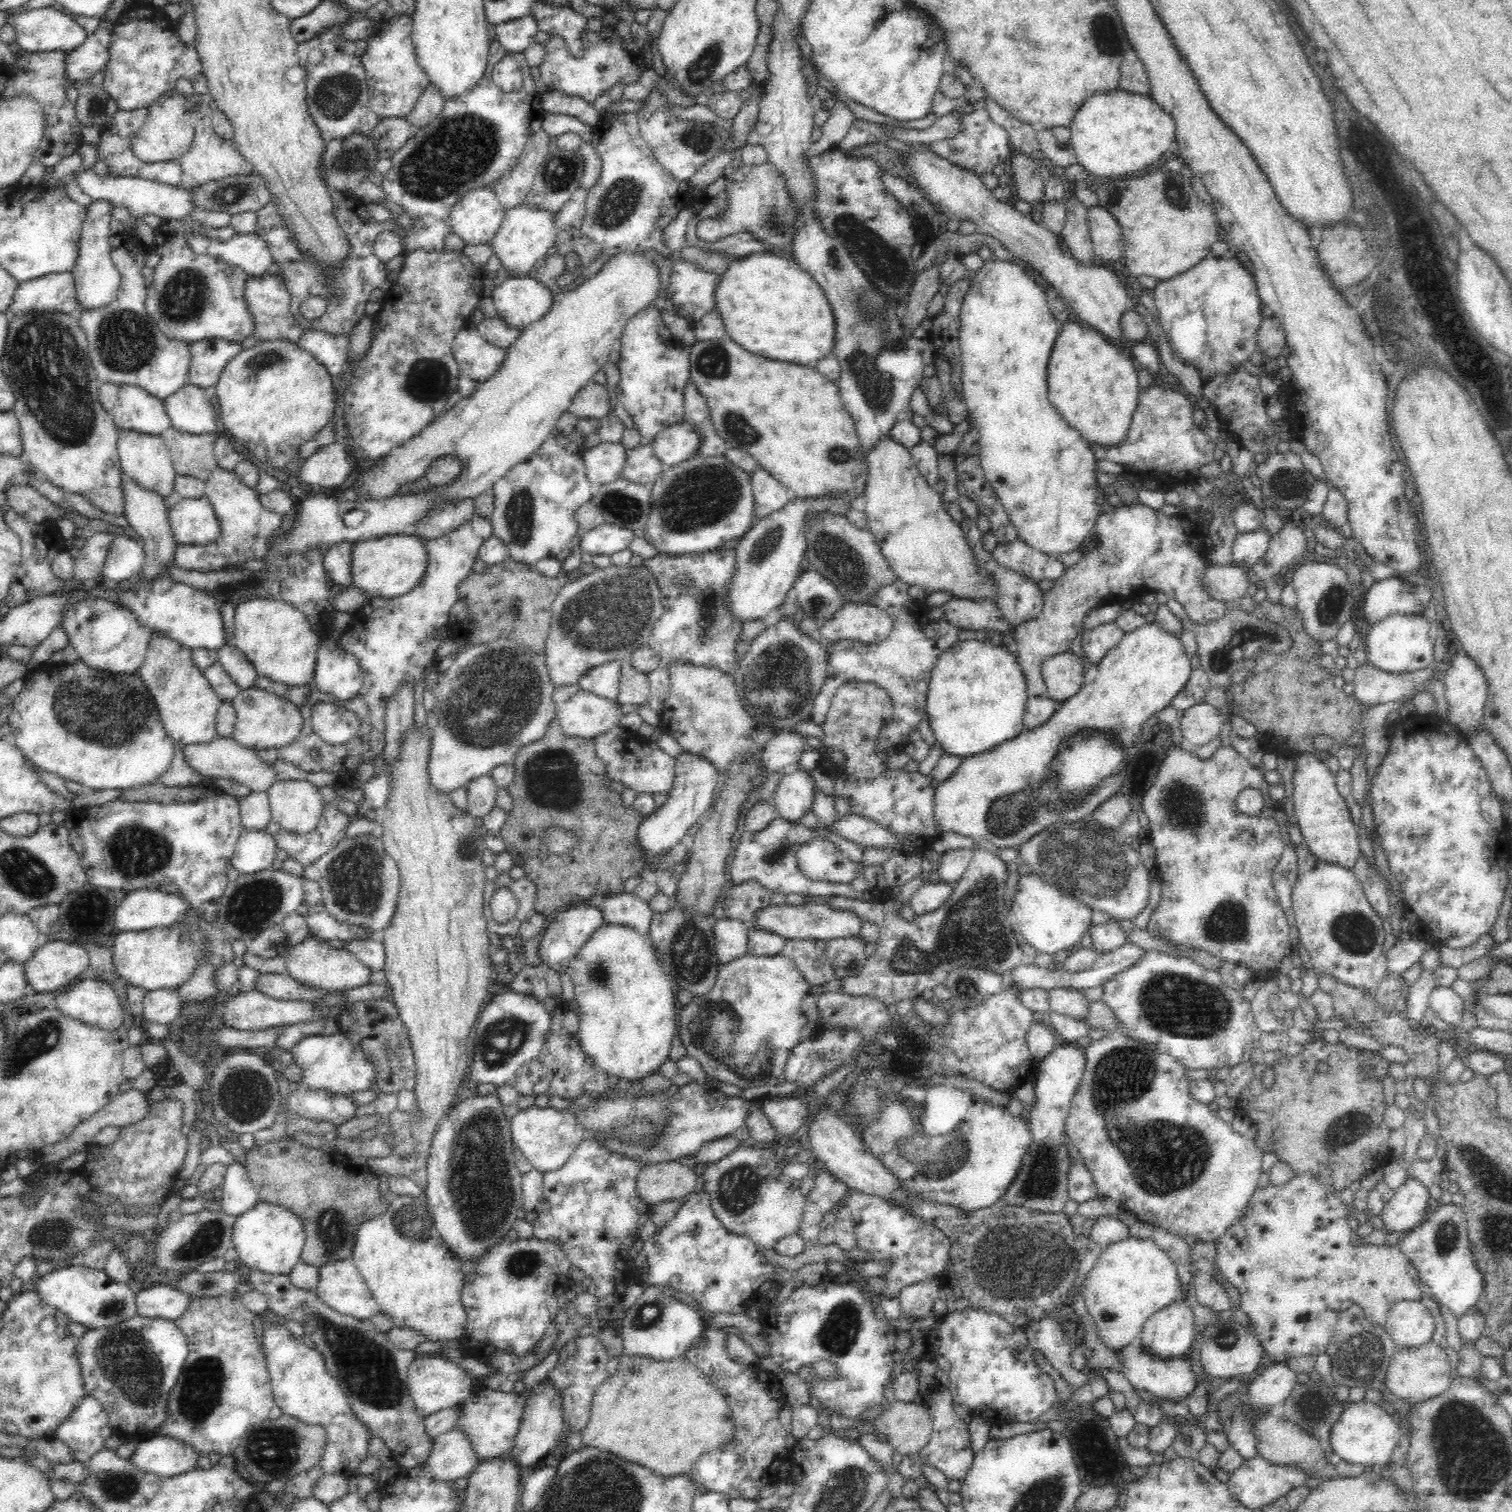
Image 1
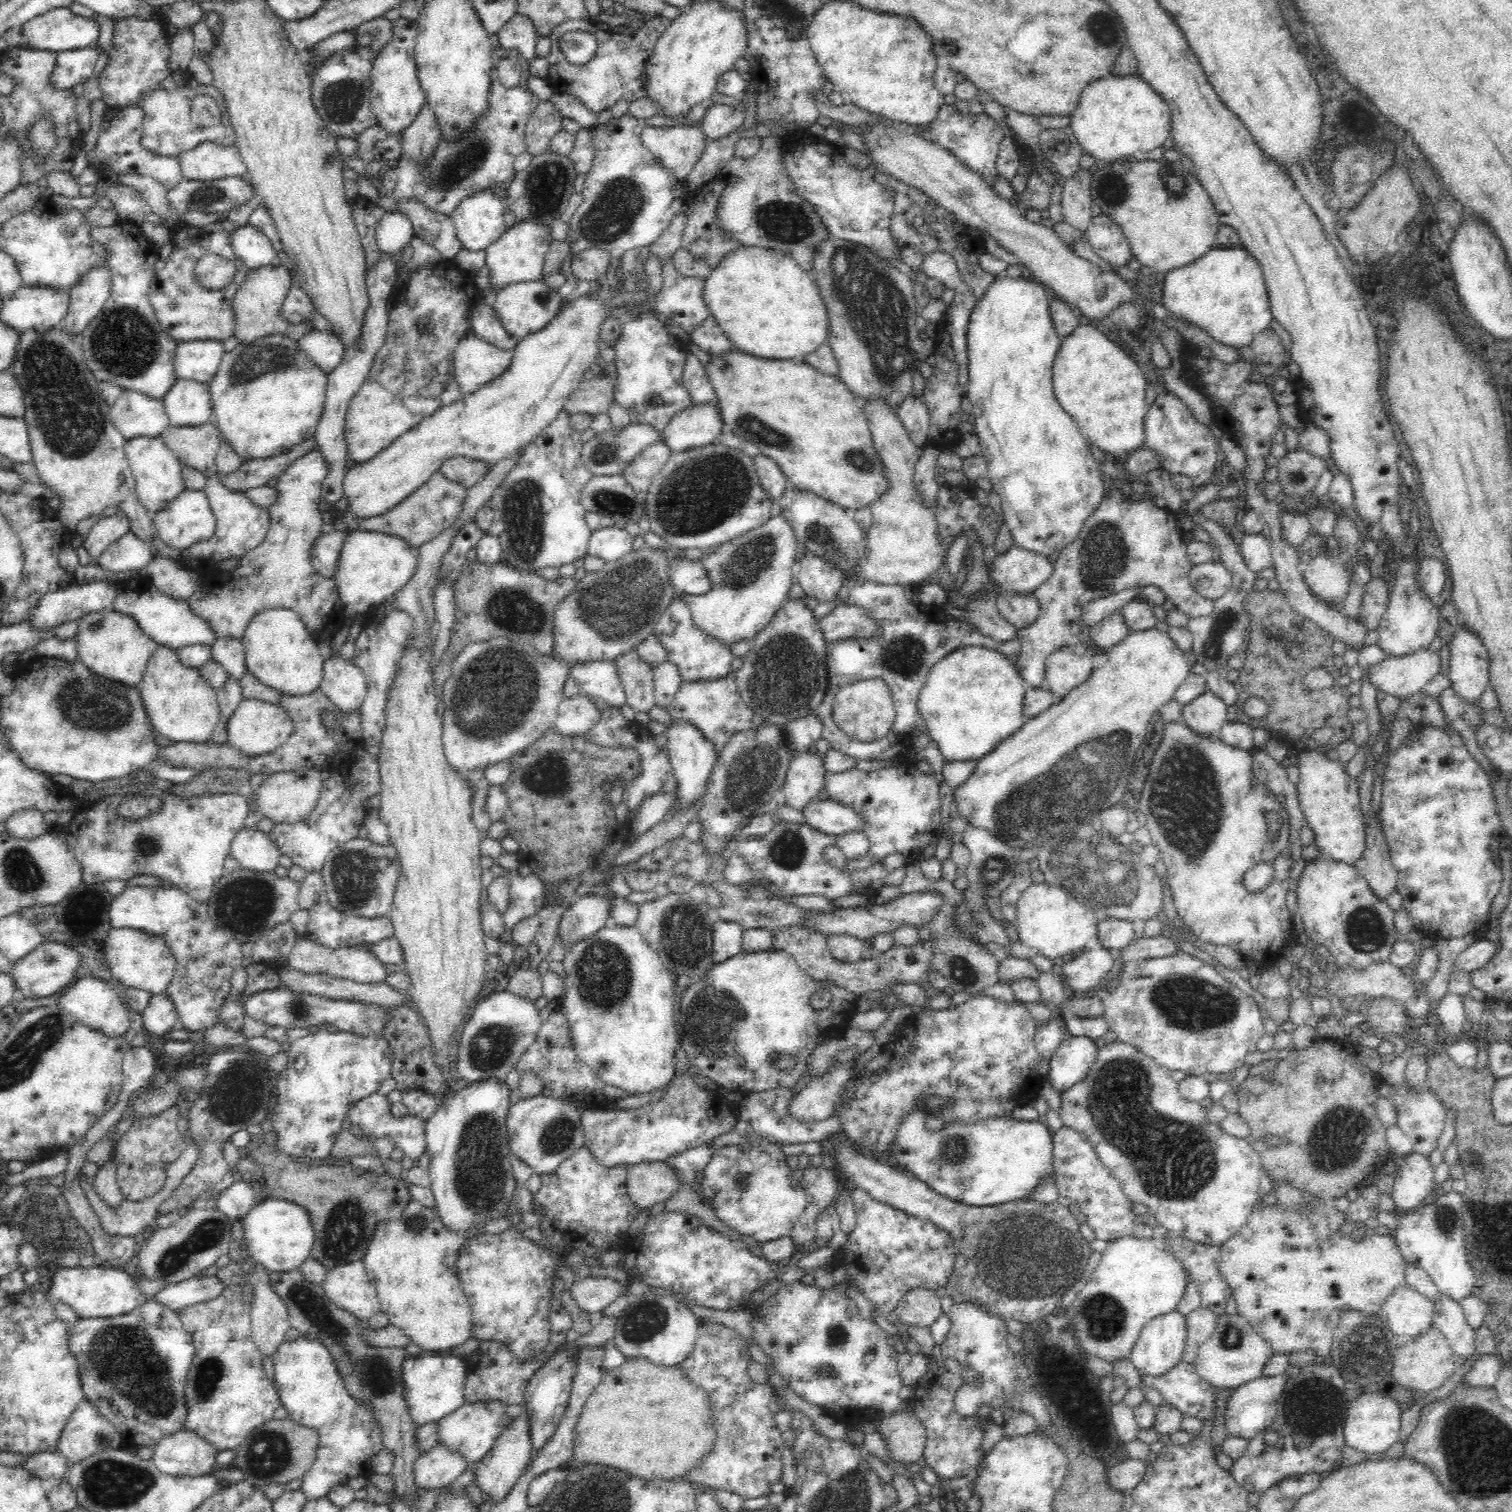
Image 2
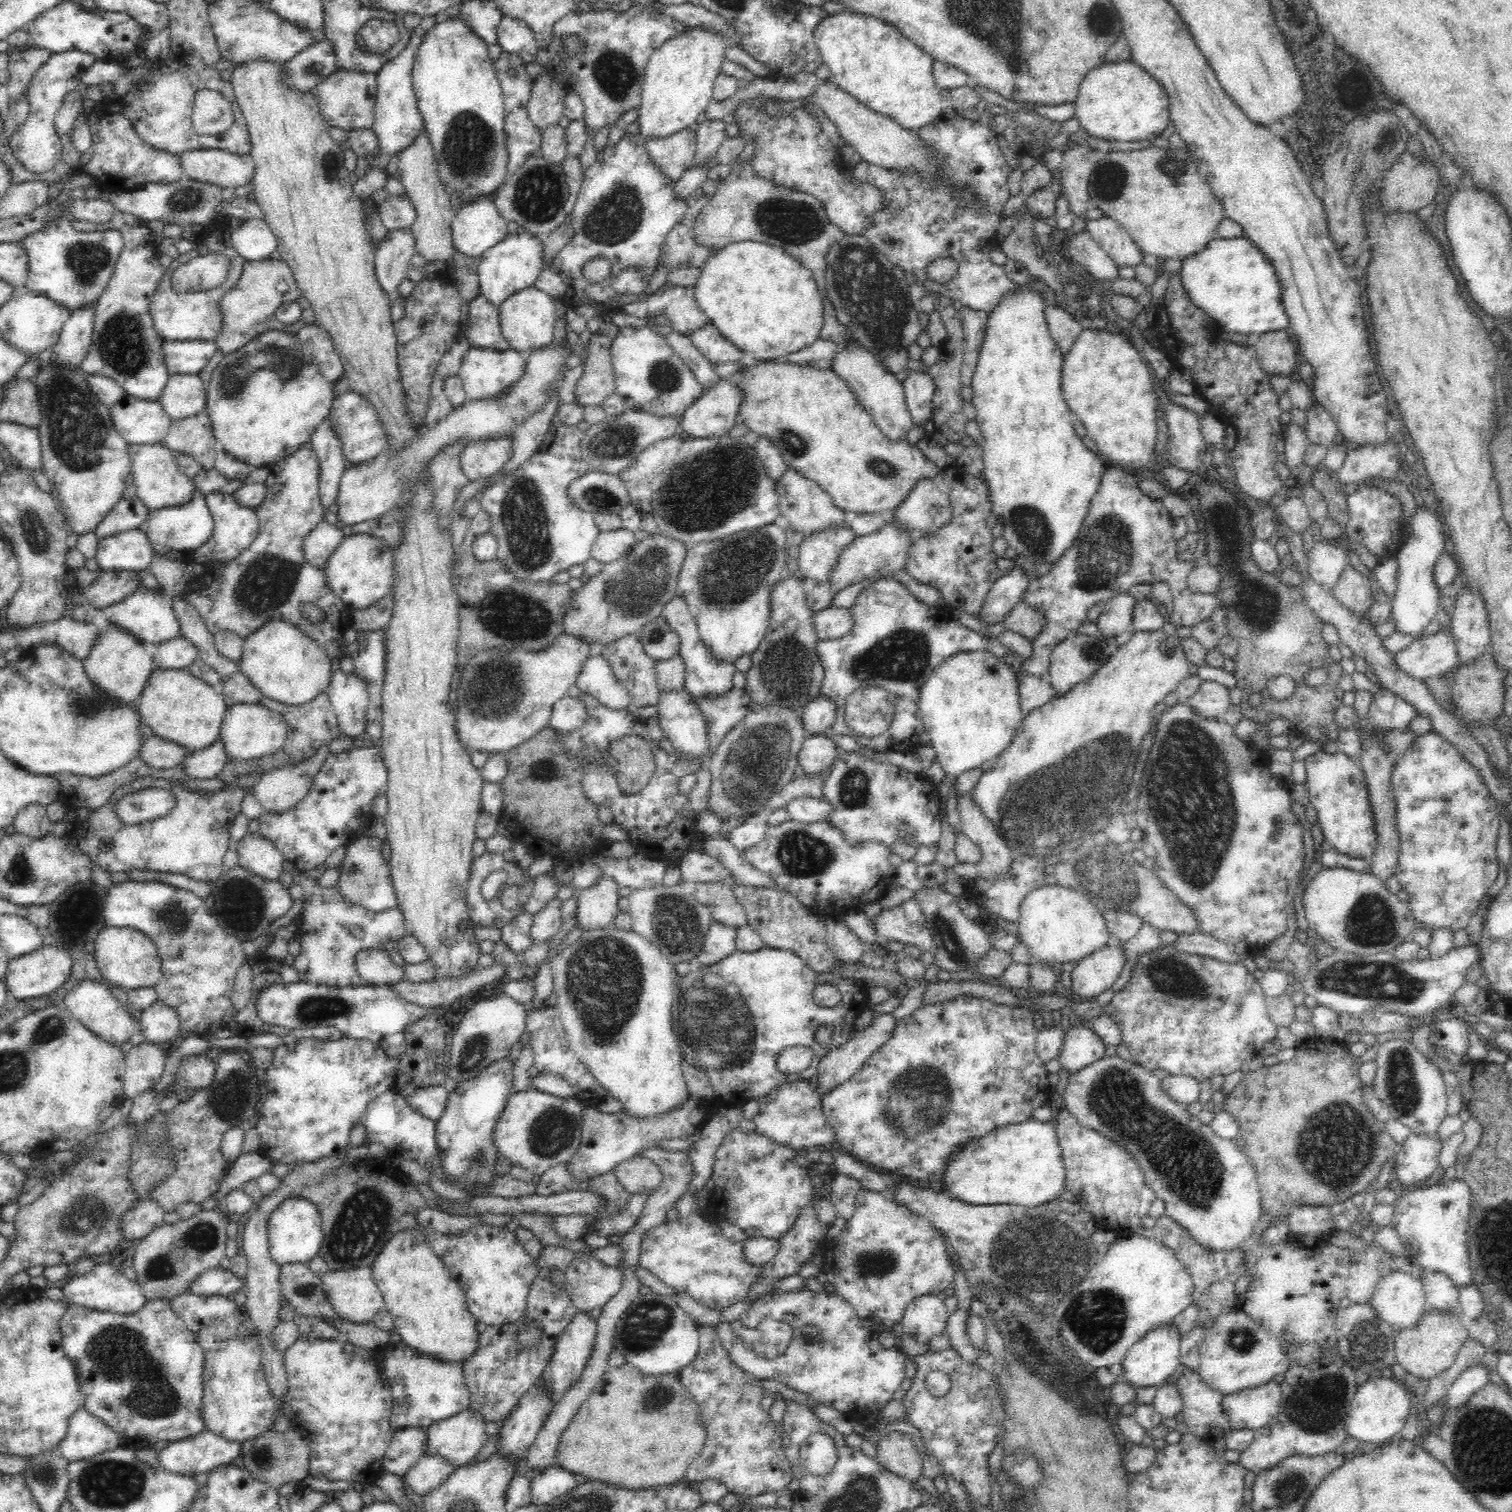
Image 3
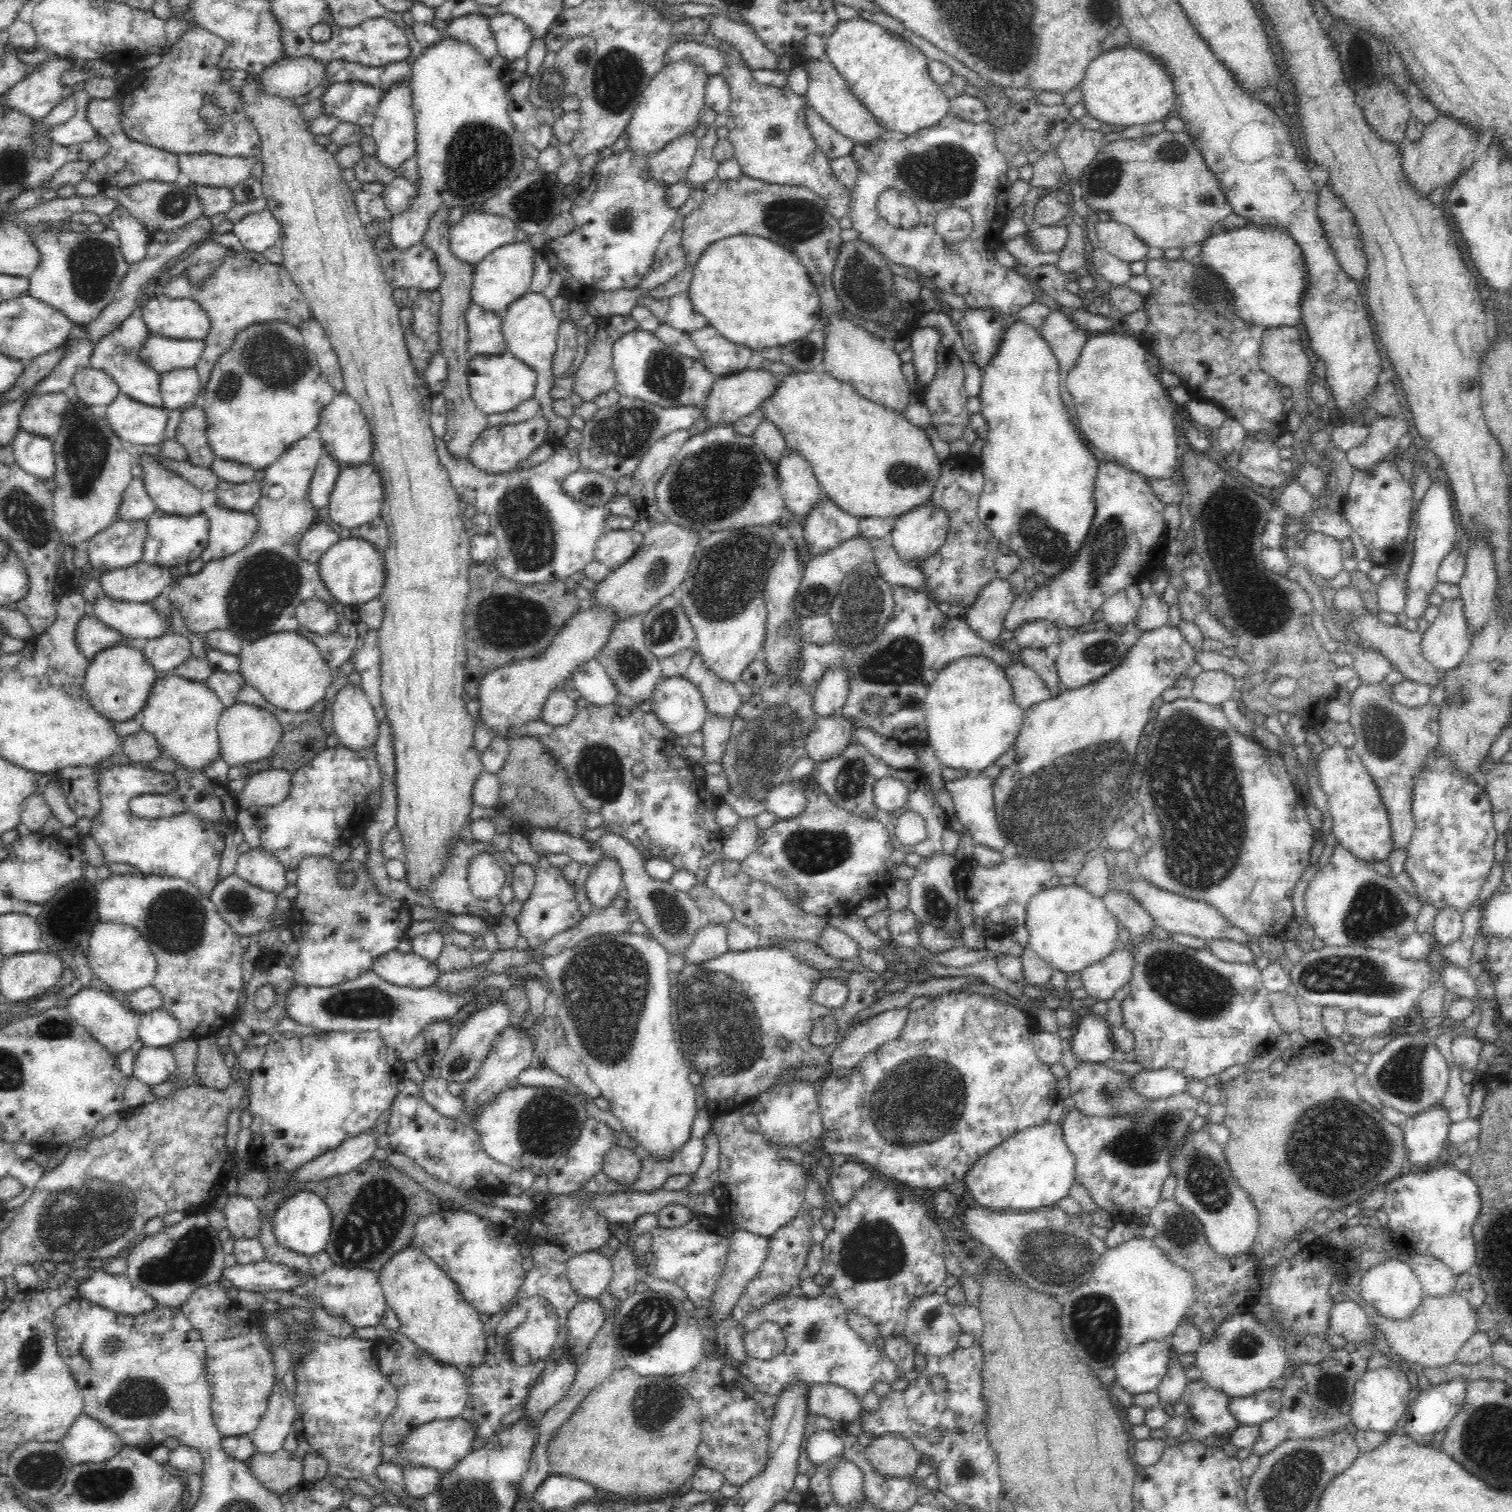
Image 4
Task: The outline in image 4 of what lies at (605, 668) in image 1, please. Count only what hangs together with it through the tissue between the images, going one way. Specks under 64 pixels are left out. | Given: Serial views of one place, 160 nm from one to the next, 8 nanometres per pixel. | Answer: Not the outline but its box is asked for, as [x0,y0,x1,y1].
[572,658,616,707]

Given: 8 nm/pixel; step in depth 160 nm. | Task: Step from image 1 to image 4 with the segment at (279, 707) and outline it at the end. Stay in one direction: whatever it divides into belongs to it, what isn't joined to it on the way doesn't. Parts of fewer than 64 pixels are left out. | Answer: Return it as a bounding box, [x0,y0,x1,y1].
[217,702,283,766]

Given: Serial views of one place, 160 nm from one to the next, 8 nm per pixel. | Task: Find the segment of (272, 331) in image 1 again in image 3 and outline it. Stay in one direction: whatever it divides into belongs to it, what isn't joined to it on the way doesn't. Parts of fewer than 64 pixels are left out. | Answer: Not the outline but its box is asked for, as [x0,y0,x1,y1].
[213,259,316,358]

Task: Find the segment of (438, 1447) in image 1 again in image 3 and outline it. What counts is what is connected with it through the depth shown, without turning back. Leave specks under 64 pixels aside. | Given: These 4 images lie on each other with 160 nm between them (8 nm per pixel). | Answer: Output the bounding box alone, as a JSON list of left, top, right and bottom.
[403,1455,453,1495]

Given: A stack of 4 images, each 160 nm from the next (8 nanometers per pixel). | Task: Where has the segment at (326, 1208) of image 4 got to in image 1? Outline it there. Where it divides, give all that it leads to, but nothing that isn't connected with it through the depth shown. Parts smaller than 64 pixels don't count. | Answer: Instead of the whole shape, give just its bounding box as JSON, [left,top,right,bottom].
[232,1200,306,1275]

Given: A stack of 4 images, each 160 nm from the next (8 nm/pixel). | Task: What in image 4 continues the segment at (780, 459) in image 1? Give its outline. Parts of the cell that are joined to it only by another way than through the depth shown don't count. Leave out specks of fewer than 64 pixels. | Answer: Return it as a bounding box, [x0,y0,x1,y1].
[759,370,943,520]

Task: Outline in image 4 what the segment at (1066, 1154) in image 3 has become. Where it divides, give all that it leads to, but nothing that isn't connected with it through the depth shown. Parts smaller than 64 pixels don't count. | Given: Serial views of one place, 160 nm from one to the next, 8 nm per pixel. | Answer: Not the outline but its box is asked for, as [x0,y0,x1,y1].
[1060,1090,1200,1222]

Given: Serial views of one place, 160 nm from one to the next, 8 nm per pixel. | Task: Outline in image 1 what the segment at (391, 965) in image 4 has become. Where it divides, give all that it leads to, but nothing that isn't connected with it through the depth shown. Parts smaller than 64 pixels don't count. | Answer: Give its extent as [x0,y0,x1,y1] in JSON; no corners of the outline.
[285,937,372,989]

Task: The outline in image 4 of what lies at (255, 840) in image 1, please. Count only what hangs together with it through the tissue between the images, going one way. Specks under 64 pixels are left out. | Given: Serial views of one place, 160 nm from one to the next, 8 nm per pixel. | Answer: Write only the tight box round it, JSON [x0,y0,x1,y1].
[234,847,289,895]

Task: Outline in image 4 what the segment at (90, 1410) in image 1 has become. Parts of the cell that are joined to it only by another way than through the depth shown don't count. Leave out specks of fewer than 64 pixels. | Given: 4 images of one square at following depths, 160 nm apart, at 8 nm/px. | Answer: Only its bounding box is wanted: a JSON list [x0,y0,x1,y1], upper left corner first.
[60,1413,125,1465]

